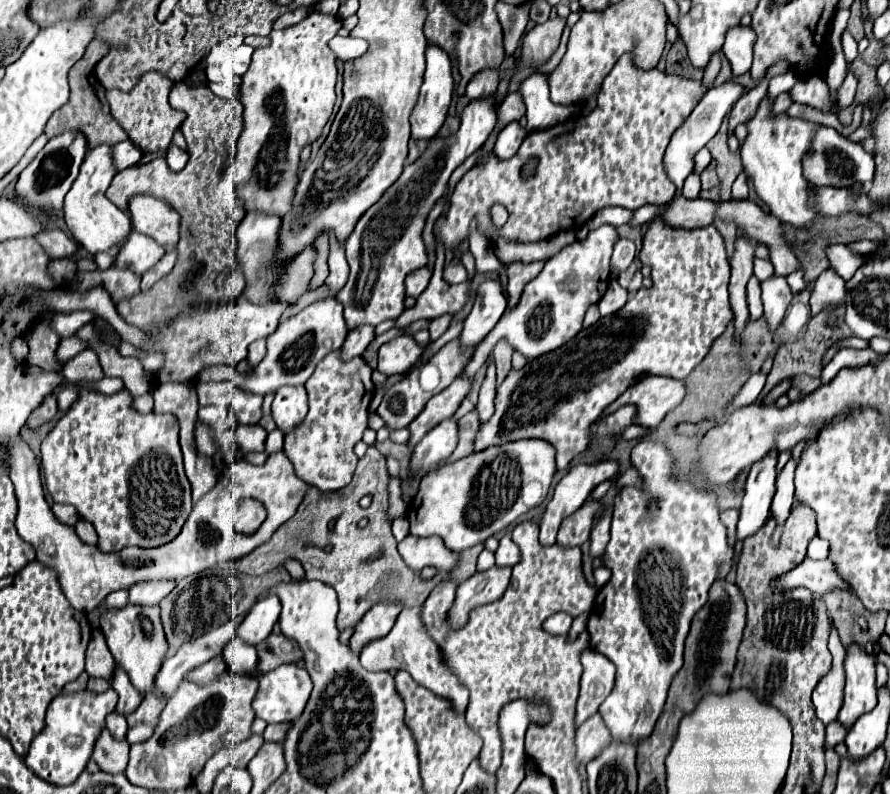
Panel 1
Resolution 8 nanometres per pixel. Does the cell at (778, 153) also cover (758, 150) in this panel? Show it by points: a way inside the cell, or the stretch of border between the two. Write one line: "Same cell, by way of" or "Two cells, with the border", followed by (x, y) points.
Same cell, by way of (768, 150)

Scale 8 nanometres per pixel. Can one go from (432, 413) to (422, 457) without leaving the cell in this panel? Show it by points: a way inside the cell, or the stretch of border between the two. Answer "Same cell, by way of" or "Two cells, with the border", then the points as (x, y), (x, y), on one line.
Two cells, with the border (413, 450), (436, 425), (452, 418)

